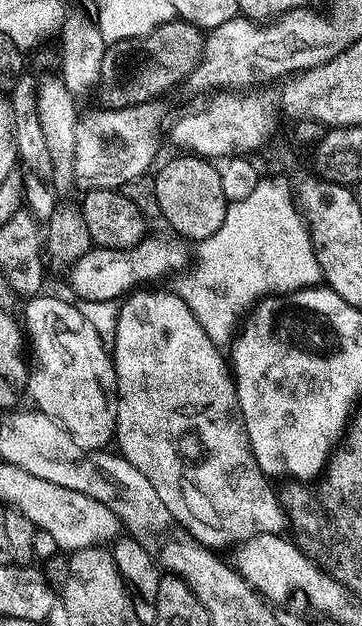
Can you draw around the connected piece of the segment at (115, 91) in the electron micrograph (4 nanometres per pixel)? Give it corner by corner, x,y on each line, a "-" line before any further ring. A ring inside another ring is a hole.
179,18
158,26
148,36
136,36
132,40
121,40
105,51
104,70
102,73
103,87
108,87
108,98
112,108
128,108
132,105
147,105
156,100
163,92
176,88
184,79
191,77
204,56
205,33
195,24

